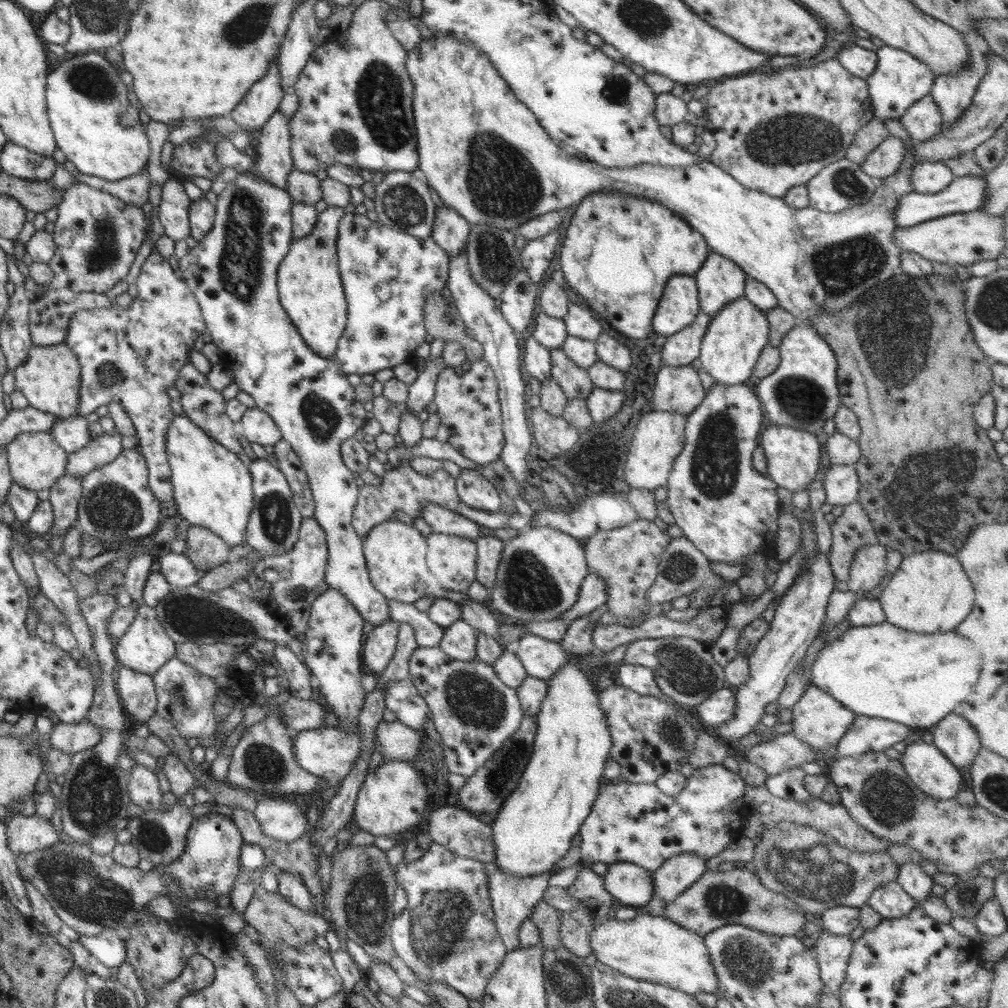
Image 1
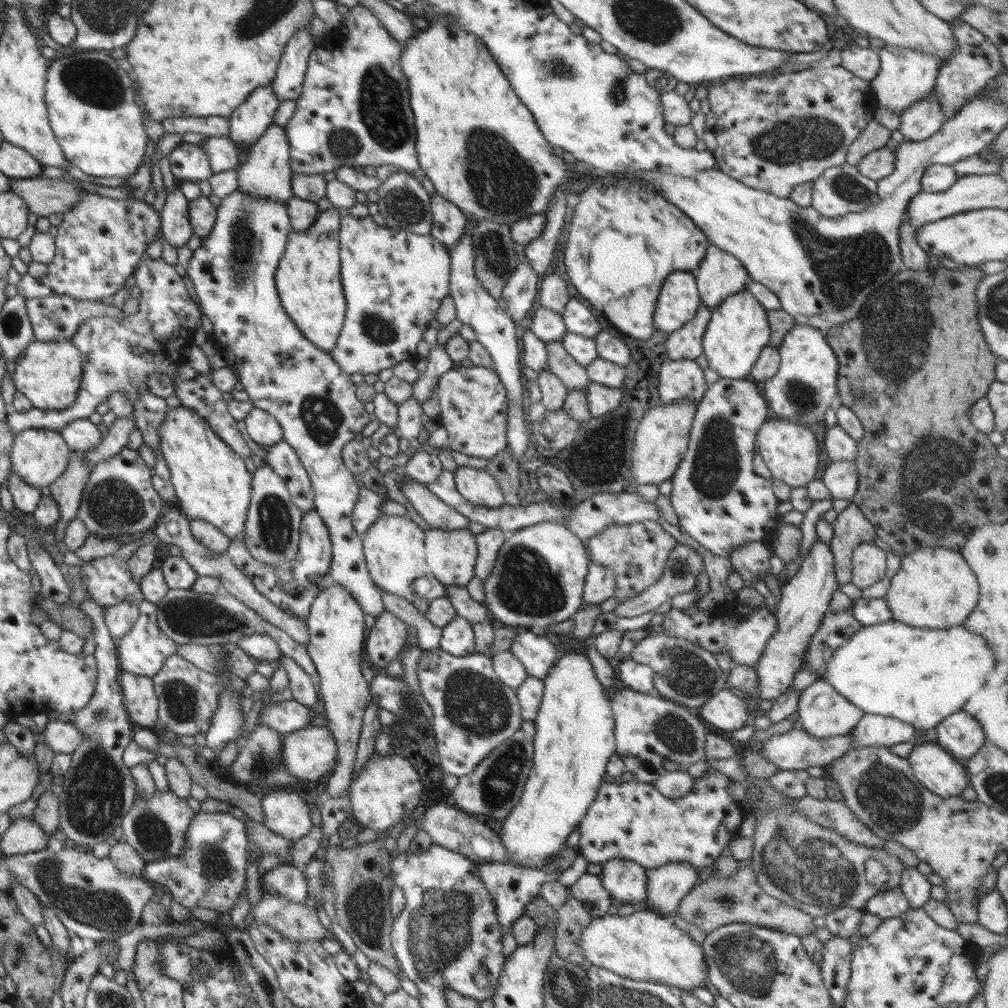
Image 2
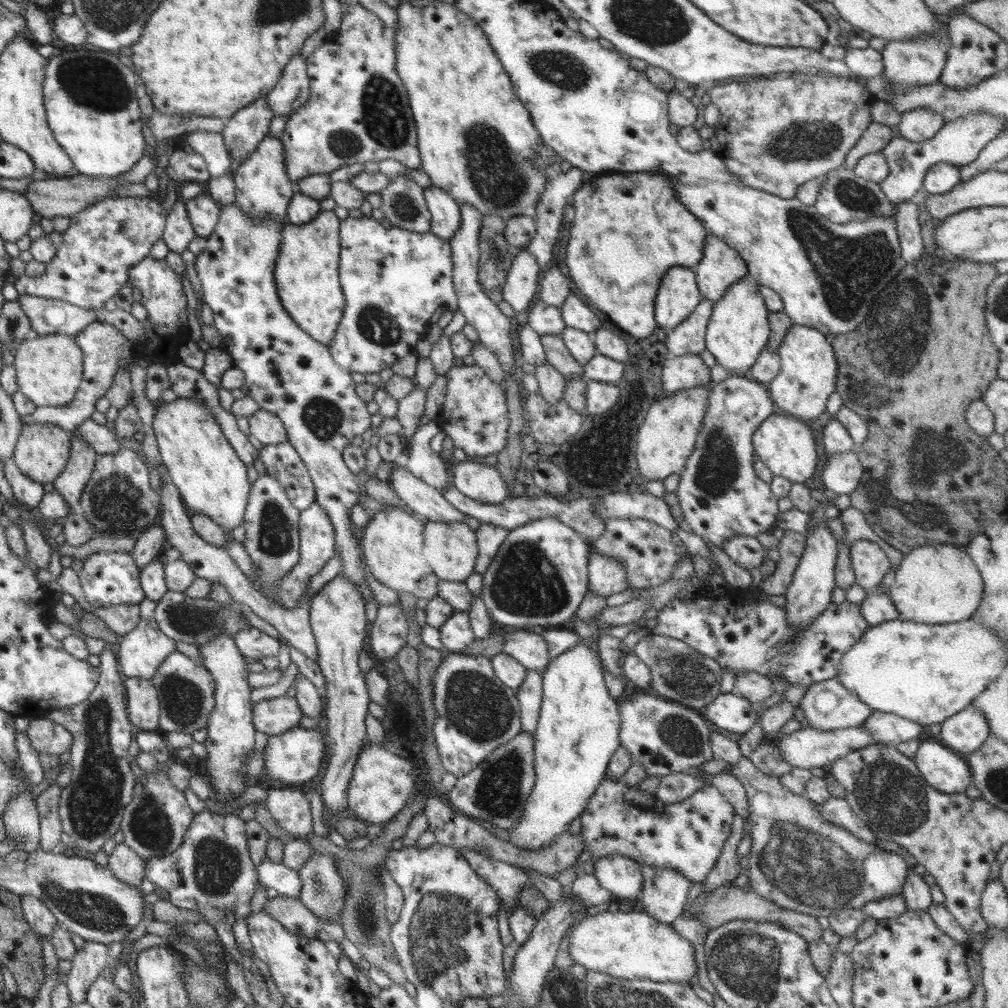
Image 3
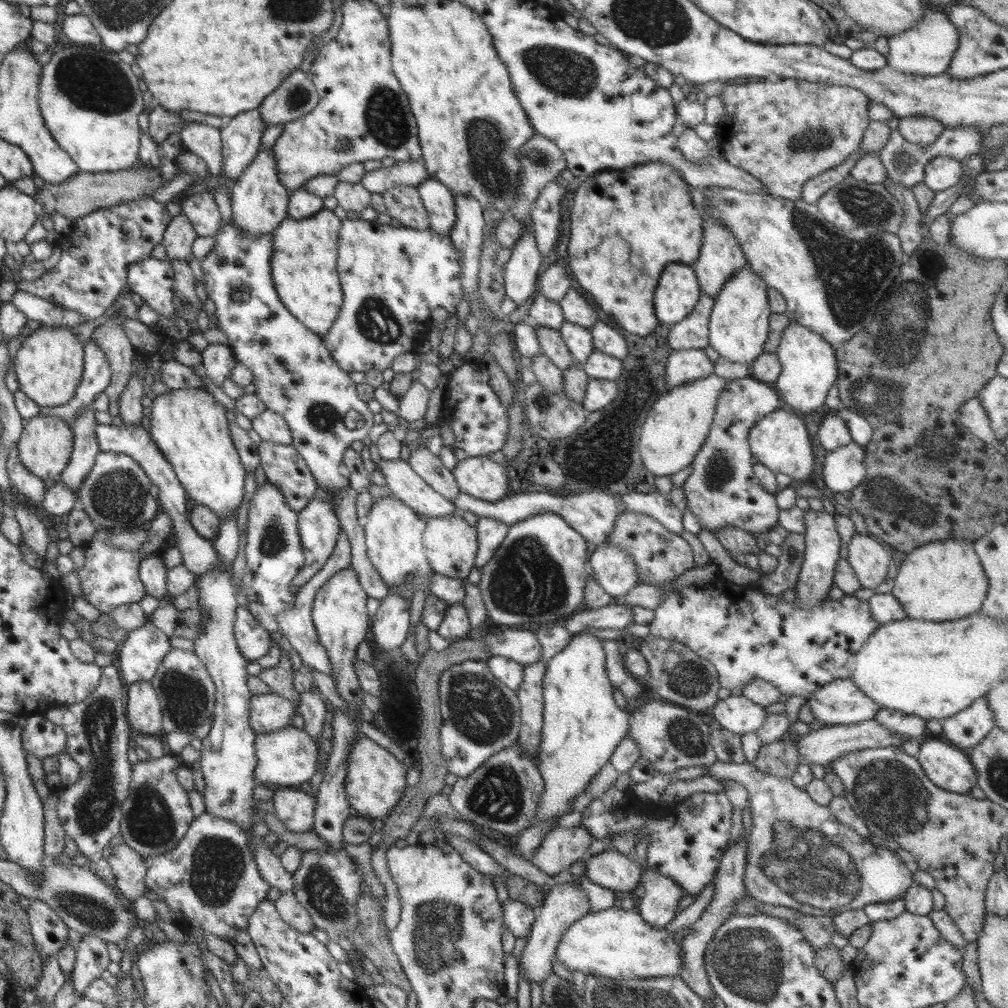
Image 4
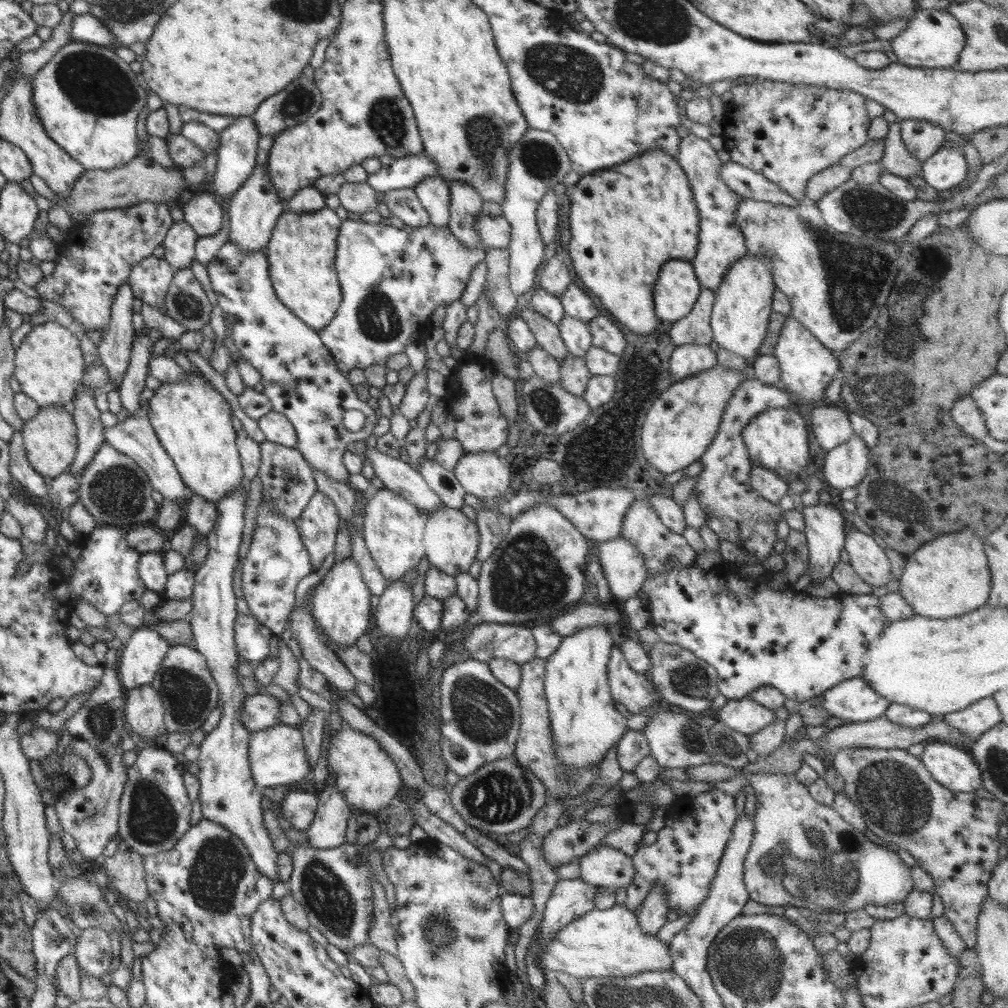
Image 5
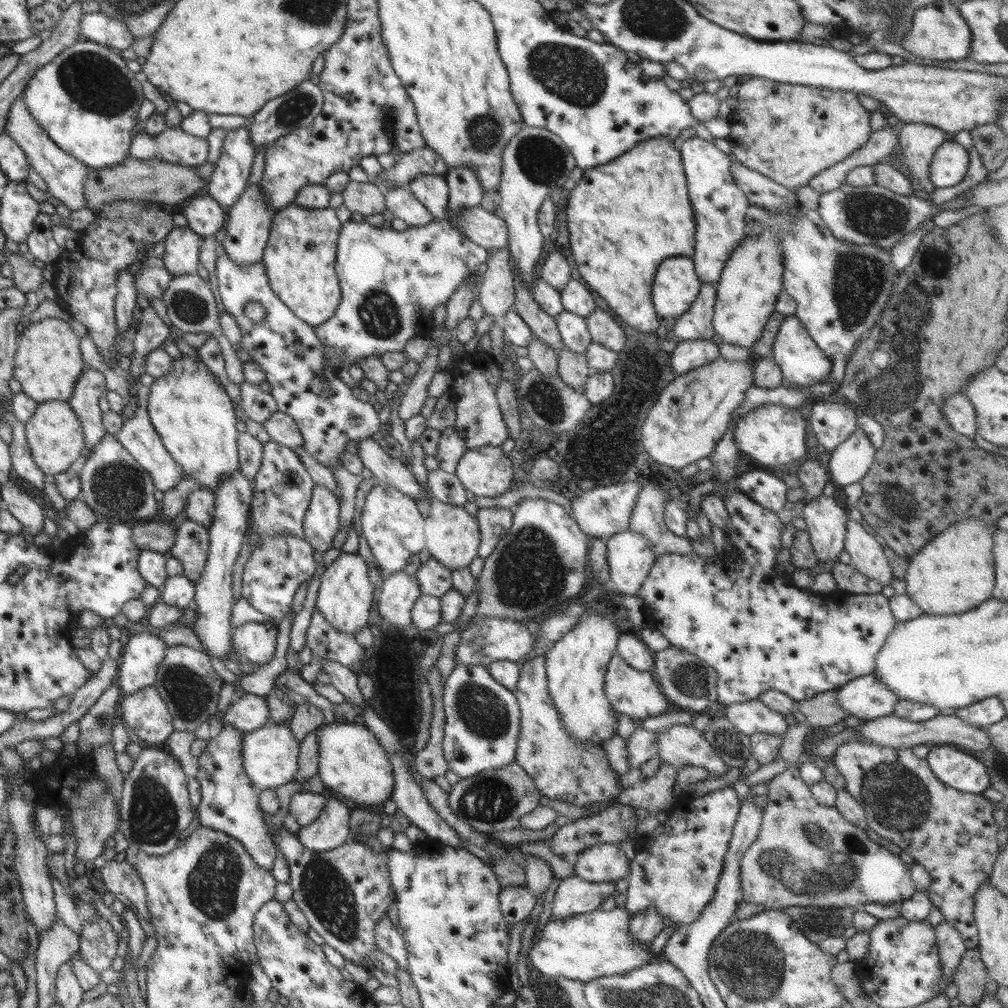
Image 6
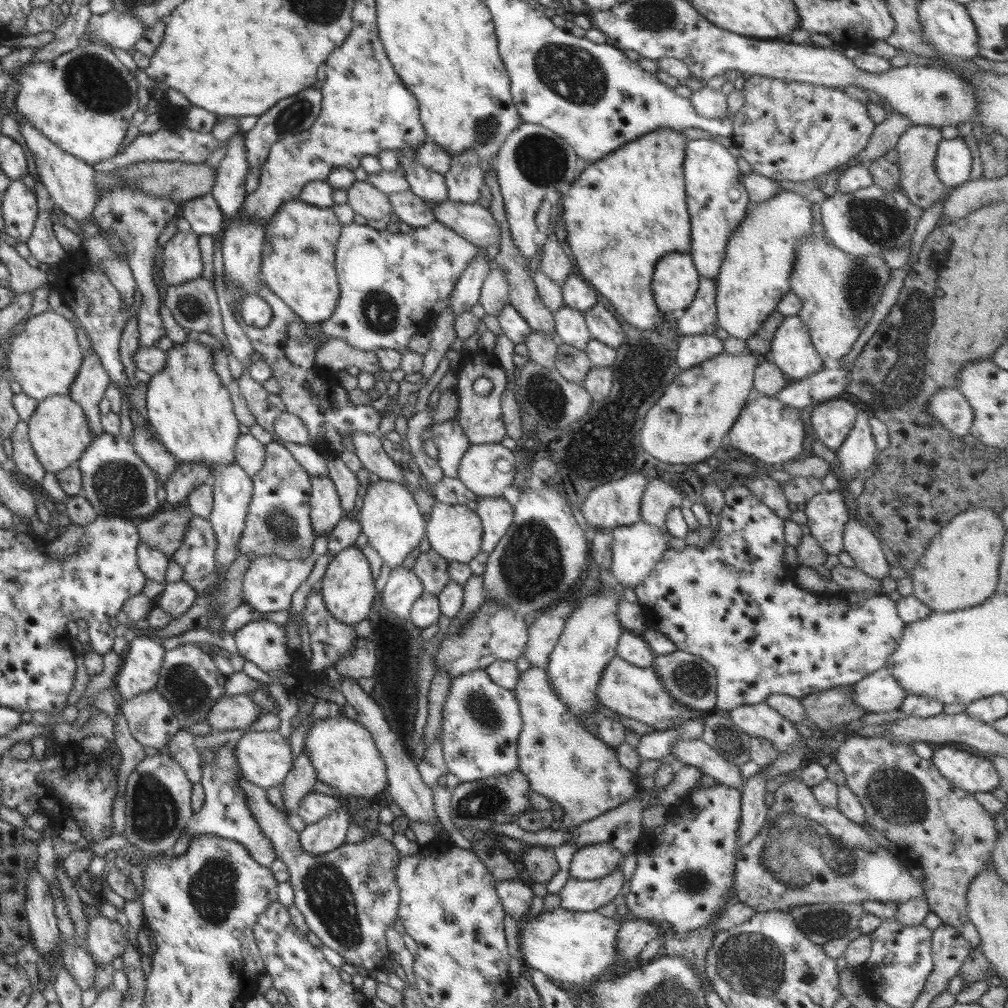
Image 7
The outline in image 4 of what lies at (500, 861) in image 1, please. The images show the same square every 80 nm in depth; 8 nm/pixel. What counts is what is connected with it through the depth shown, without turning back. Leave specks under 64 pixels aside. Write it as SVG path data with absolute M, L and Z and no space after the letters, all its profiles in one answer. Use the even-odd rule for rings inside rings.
M582 632L545 663L543 680L543 727L538 770L544 779L544 793L534 813L532 826L558 828L562 815L574 812L572 803L591 780L608 764L618 743L630 728L629 714L616 705L609 681L603 640Z

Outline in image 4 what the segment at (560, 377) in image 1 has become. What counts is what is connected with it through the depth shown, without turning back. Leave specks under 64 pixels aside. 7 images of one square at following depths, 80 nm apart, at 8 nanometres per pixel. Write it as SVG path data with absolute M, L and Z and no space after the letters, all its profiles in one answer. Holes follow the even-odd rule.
M534 326L538 343L543 356L546 356L556 368L562 372L574 364L575 359L571 356L559 331L552 328L538 328Z

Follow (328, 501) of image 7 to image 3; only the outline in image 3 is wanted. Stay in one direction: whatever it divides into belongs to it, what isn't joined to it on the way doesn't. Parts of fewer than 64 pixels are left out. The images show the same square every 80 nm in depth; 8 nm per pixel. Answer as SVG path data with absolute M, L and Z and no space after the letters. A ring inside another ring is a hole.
M316 501L299 512L299 544L300 560L298 564L295 564L292 571L275 584L277 588L276 602L287 609L301 603L301 598L304 595L309 595L307 588L310 579L318 575L318 572L322 572L322 568L326 566L326 561L330 560L330 557L333 557L336 553L334 526L330 522L326 511Z

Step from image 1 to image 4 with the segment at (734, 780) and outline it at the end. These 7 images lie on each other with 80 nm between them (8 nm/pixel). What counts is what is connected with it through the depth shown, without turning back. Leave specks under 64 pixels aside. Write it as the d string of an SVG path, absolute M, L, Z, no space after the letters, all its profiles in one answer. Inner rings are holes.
M614 785L608 788L604 792L601 798L592 800L587 808L584 808L582 813L582 826L592 834L592 838L605 839L608 837L610 830L617 831L622 834L624 832L632 832L636 836L636 842L640 842L641 838L645 837L649 839L647 848L647 866L650 870L663 874L672 880L675 880L676 884L679 884L684 891L684 896L695 895L696 897L704 891L707 884L713 880L717 873L719 862L722 855L726 852L728 842L730 842L730 834L732 829L733 818L733 806L728 800L726 794L722 791L720 793L714 793L709 791L701 791L692 794L689 798L686 798L680 804L672 806L664 806L662 811L656 816L652 816L650 808L644 812L634 812L627 807L626 799L623 796L626 792L618 790Z

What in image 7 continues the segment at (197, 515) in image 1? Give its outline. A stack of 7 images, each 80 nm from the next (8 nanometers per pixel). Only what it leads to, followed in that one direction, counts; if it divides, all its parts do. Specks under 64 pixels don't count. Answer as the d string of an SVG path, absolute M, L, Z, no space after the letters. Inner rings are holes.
M187 338L185 344L174 345L166 352L168 360L164 370L151 375L146 393L146 416L164 448L177 456L182 463L204 463L212 470L235 462L235 444L240 435L239 422L228 389L222 385L214 369L210 347Z

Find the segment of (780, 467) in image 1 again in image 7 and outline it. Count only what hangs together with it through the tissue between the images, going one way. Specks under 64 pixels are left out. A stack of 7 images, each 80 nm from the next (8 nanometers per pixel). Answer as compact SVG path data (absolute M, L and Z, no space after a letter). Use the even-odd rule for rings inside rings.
M752 395L740 411L738 419L728 432L725 444L754 456L770 467L788 460L798 459L806 452L804 449L804 428L799 410L766 395Z

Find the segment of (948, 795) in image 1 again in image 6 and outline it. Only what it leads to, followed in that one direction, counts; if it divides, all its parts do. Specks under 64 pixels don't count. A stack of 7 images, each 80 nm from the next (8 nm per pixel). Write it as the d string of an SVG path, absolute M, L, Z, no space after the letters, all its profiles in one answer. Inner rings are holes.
M932 745L925 760L945 786L970 794L982 794L990 787L983 762L954 747Z

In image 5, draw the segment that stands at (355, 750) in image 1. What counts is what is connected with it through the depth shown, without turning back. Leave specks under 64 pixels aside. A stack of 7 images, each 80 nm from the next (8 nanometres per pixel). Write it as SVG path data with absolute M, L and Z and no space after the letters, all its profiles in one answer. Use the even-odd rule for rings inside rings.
M278 723L277 725L254 731L249 740L250 769L255 785L259 788L276 787L300 783L313 775L306 757L300 728Z

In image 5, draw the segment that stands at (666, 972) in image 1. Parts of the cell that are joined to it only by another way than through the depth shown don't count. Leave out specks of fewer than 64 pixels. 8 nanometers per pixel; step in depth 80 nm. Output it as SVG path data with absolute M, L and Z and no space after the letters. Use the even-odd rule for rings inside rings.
M615 905L609 910L592 910L584 916L567 924L564 928L557 930L557 933L550 939L549 945L541 950L541 962L550 970L565 972L577 979L594 977L627 977L644 971L661 971L672 969L672 959L669 951L669 943L663 942L656 937L656 934L646 934L640 928L637 912L627 910L623 905Z

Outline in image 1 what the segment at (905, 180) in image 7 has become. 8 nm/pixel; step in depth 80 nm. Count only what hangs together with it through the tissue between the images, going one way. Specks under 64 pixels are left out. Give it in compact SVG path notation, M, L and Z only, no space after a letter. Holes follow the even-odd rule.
M927 94L917 100L899 118L910 138L932 139L943 129L943 116L936 101Z

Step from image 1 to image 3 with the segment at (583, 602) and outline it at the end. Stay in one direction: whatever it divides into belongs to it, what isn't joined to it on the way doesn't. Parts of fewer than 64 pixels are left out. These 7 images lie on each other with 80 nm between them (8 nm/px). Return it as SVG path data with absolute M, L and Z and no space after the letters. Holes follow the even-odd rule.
M592 550L588 561L588 589L605 599L627 590L628 581L622 565L619 560Z

